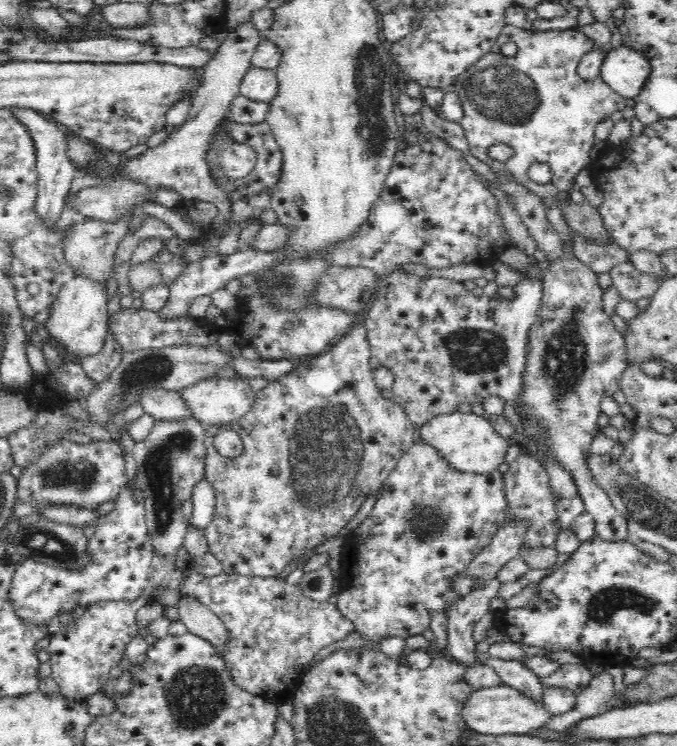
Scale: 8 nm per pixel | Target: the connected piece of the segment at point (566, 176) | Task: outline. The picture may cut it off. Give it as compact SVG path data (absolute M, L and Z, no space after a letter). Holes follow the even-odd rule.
M507 25L504 29L502 29L500 38L498 38L496 45L492 48L492 52L490 52L490 54L486 54L486 56L484 56L484 58L482 58L474 66L471 66L471 68L467 70L464 79L452 88L457 91L461 101L463 102L464 119L460 124L462 129L464 129L465 136L469 142L469 150L471 154L485 162L492 170L507 170L507 172L511 172L517 180L523 182L528 188L531 188L536 194L539 194L544 199L550 198L550 196L554 196L554 194L557 194L560 191L570 191L578 172L580 172L586 164L589 164L592 161L590 160L590 150L594 146L595 130L598 124L600 124L600 122L604 122L606 118L610 118L610 115L614 112L622 112L626 108L627 98L620 96L620 94L618 94L611 86L608 86L603 81L601 75L596 76L596 78L588 79L582 78L578 74L578 65L582 59L582 56L587 54L590 50L593 50L593 46L594 44L586 38L586 36L584 36L584 33L580 33L576 31L576 29L533 29L529 31L523 30L522 28L516 28L511 25ZM508 42L514 42L514 44L518 47L518 52L516 52L515 56L504 56L504 54L502 54L501 48ZM497 144L508 145L508 147L512 149L510 158L506 158L506 160L498 160L497 158L492 158L490 156L490 148ZM534 163L546 164L550 167L550 172L552 172L552 180L550 180L550 182L534 182L534 180L530 180L530 176L528 176L528 168L530 168L530 166Z

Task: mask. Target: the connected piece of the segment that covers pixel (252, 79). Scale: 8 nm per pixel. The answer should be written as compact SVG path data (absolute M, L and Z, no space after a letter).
M250 67L244 75L240 92L242 96L253 101L269 103L279 91L276 70Z

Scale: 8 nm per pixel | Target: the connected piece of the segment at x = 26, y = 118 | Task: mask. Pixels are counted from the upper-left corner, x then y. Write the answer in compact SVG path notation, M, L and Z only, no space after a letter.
M10 106L11 114L27 129L37 160L37 173L39 174L38 198L35 209L37 213L49 222L56 222L60 210L65 206L68 191L76 171L66 157L66 134L58 129L55 122L42 112L30 109L28 106Z

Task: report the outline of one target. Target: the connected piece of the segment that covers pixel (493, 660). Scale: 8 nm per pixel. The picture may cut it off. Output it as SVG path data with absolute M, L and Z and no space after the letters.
M485 656L484 662L495 669L502 684L519 690L526 698L542 707L544 687L540 677L524 662L491 656Z

